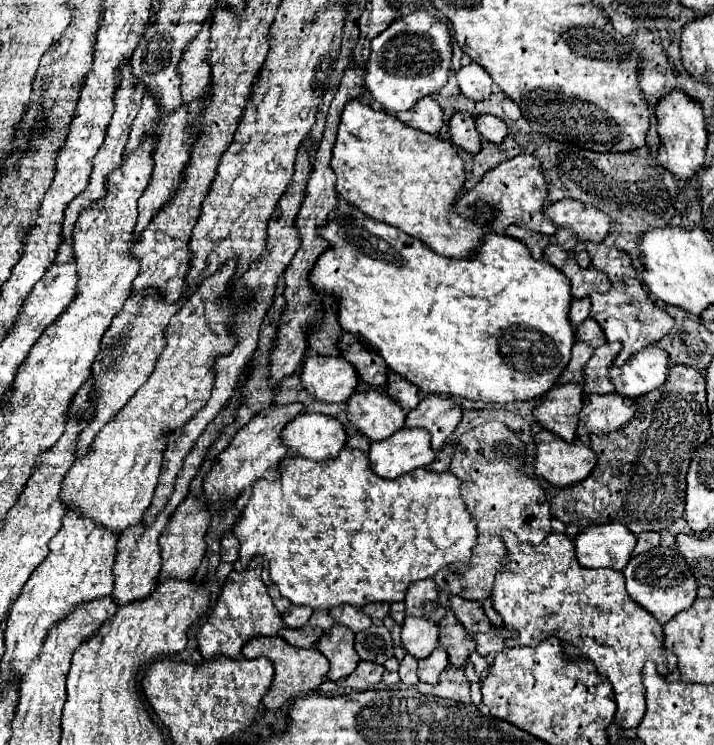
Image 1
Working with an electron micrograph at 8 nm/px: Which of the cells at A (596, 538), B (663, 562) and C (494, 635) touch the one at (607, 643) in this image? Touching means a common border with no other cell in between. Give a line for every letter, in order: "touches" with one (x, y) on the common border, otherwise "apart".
A: touches (588, 567)
B: touches (638, 603)
C: touches (509, 636)

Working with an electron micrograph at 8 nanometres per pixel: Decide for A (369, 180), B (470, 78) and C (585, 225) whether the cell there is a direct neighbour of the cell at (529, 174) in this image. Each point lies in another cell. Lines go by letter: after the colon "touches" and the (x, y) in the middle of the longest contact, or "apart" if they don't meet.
A: touches (491, 209)
B: apart
C: touches (548, 217)

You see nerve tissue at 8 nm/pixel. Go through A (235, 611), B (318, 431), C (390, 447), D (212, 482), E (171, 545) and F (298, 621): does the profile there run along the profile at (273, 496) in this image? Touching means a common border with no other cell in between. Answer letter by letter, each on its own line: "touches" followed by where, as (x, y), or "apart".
A: touches (253, 558)
B: touches (314, 459)
C: touches (389, 478)
D: touches (277, 471)
E: apart
F: touches (303, 605)

